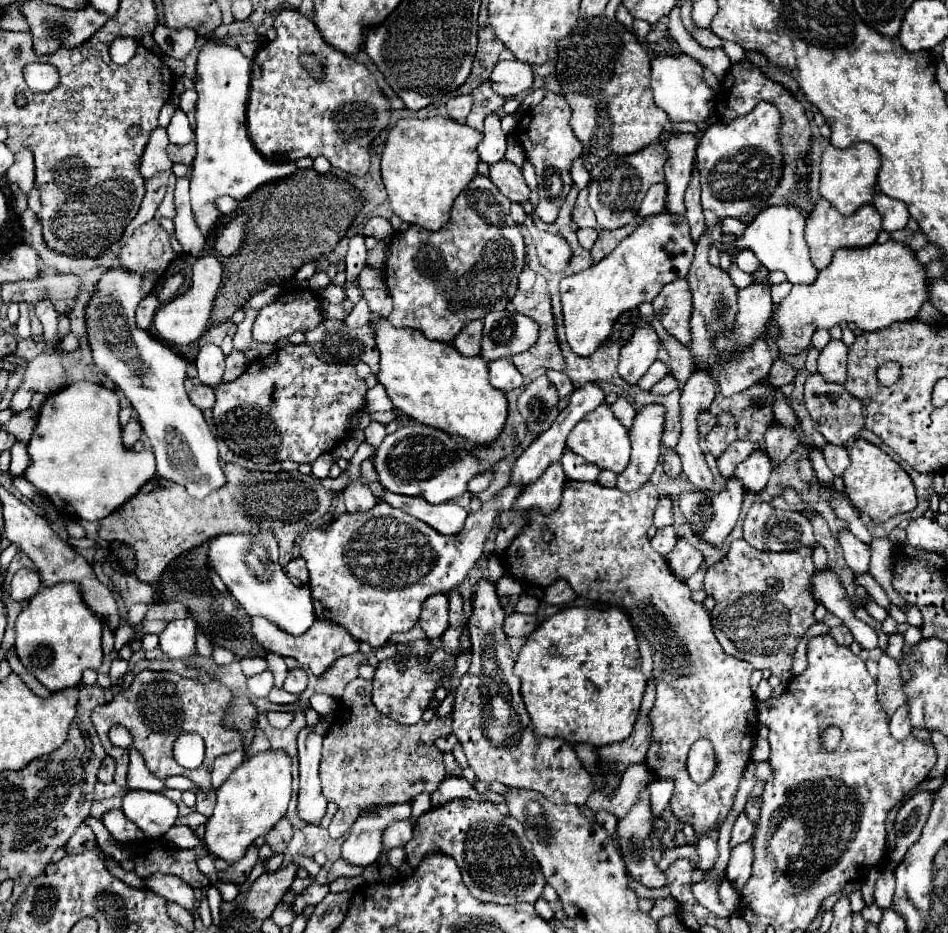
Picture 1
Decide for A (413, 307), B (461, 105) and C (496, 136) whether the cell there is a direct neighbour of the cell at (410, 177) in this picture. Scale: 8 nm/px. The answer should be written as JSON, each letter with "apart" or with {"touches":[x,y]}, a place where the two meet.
{"A":{"touches":[451,209]},"B":{"touches":[455,120]},"C":{"touches":[477,147]}}

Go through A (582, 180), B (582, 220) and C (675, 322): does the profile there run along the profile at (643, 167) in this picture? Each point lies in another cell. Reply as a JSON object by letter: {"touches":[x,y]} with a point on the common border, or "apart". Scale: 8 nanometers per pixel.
{"A":{"touches":[590,180]},"B":{"touches":[590,206]},"C":"apart"}

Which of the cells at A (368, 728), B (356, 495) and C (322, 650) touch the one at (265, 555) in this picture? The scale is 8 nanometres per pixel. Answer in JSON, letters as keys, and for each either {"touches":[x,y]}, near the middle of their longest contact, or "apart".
{"A":"apart","B":"apart","C":{"touches":[282,628]}}

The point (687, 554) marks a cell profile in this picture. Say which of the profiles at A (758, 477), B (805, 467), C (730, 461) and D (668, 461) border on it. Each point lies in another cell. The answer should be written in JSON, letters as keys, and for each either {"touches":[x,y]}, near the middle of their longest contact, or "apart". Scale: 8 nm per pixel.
{"A":"apart","B":"apart","C":"apart","D":"apart"}

